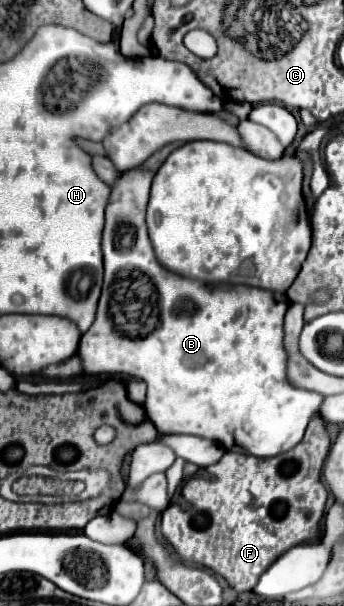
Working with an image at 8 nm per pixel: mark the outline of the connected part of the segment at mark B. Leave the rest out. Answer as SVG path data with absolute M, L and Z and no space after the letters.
M133 168L129 172L123 172L117 182L111 186L109 194L109 204L105 208L105 230L103 230L103 262L105 262L105 276L103 276L103 292L97 308L97 318L91 324L91 328L81 336L77 356L83 362L83 372L85 374L117 374L117 376L133 376L139 380L145 380L147 384L146 400L143 404L147 418L155 424L159 434L193 434L201 436L213 442L223 444L225 450L237 450L243 454L259 456L259 458L269 458L277 456L281 452L291 450L297 446L305 434L305 428L309 420L319 414L321 402L325 400L323 394L317 394L313 390L301 390L289 382L285 376L287 370L287 354L283 346L283 318L289 308L289 302L283 294L275 294L263 288L251 288L251 286L227 286L227 288L213 288L207 284L201 284L197 280L189 280L183 276L177 276L169 270L165 270L151 248L149 236L147 236L147 226L145 226L145 208L149 200L149 188L153 182L153 172L147 168Z

